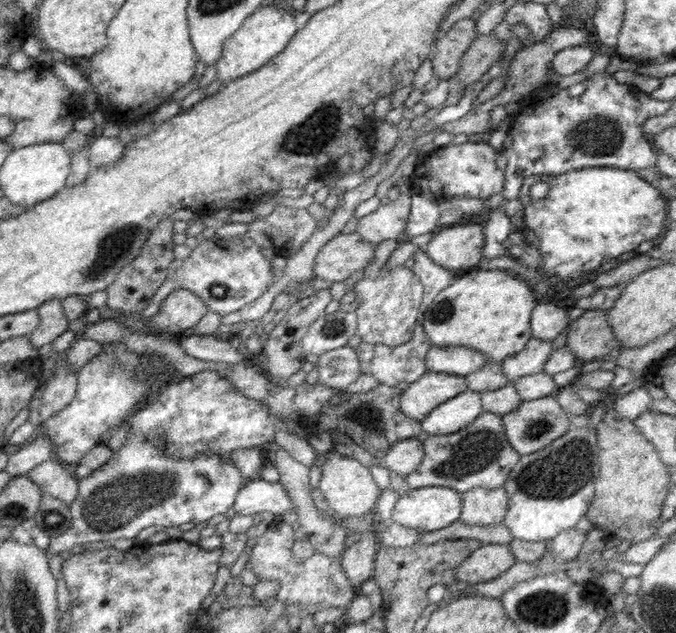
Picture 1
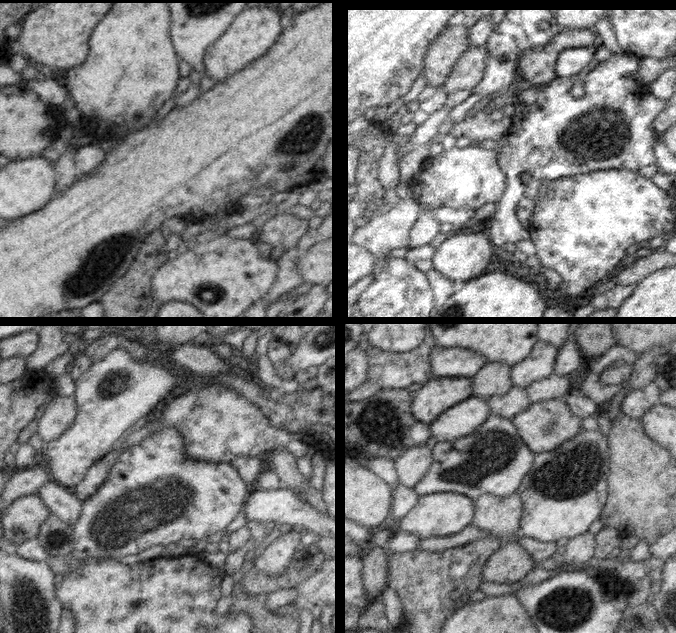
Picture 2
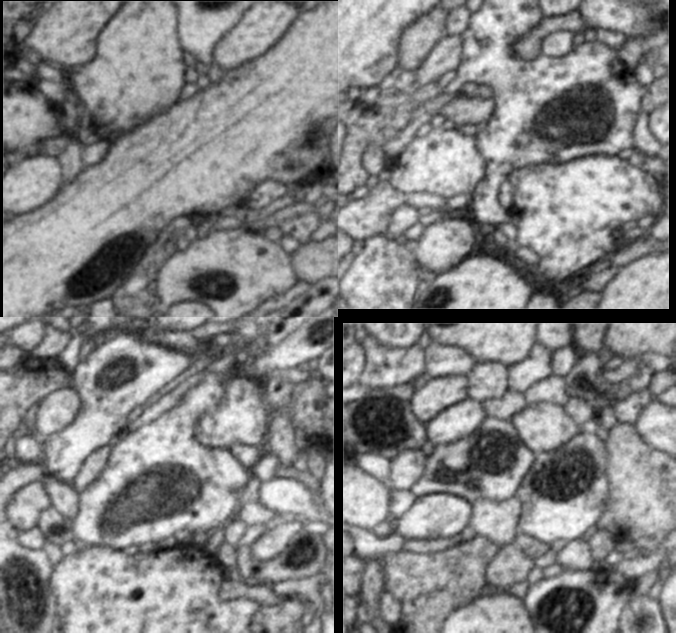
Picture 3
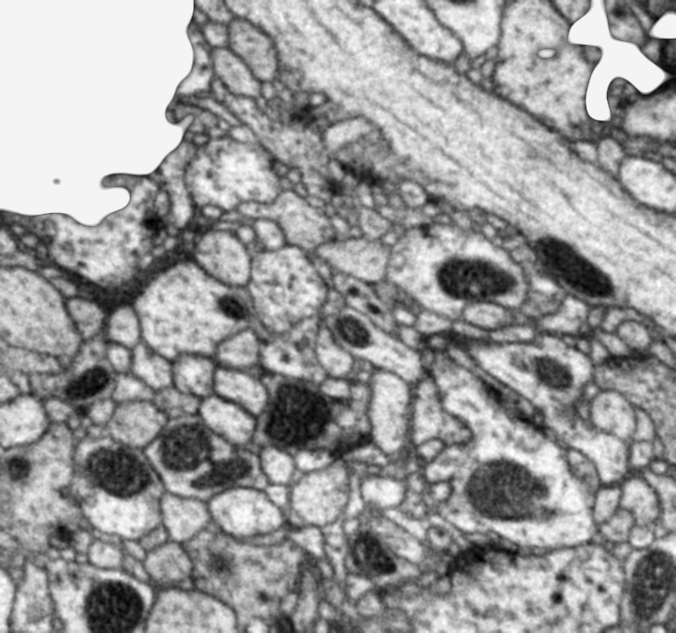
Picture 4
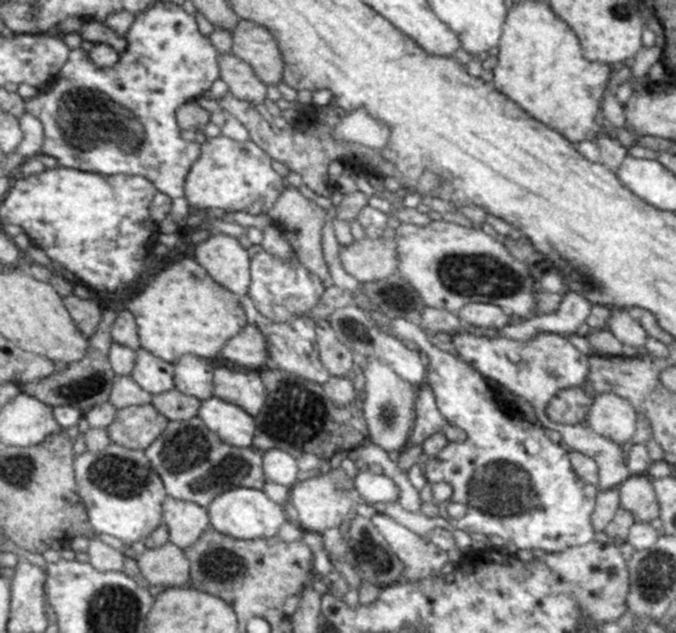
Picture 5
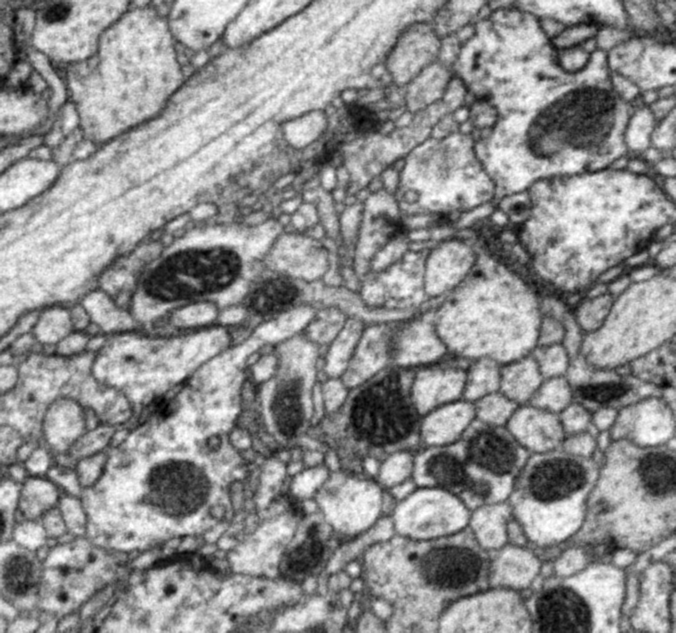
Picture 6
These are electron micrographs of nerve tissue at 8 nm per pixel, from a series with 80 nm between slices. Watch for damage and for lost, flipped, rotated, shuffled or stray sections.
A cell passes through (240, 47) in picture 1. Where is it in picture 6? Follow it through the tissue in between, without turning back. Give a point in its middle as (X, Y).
(268, 8)

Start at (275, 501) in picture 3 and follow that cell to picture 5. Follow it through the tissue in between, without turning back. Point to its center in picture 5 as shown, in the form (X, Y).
(373, 488)

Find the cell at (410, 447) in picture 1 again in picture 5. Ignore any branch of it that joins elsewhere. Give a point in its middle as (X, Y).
(280, 468)

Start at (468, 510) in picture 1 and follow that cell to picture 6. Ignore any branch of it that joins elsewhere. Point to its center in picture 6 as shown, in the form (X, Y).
(489, 522)

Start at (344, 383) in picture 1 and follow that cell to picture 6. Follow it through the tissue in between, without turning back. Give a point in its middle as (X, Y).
(340, 350)

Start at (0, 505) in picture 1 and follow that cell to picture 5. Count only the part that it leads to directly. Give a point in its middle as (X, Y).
(637, 495)

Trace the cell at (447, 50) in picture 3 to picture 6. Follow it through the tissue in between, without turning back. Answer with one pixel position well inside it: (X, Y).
(427, 88)

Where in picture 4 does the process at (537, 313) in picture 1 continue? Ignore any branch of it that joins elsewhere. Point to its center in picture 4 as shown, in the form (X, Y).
(123, 326)

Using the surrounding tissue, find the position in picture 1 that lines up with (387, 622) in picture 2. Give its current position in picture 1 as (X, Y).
(368, 616)

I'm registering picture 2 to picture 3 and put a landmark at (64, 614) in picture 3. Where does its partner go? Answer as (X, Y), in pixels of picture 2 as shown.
(64, 623)

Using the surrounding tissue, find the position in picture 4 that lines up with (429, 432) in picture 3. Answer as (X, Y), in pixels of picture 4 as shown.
(251, 426)

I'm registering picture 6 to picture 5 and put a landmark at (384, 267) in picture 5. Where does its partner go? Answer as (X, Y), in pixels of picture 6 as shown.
(291, 267)

